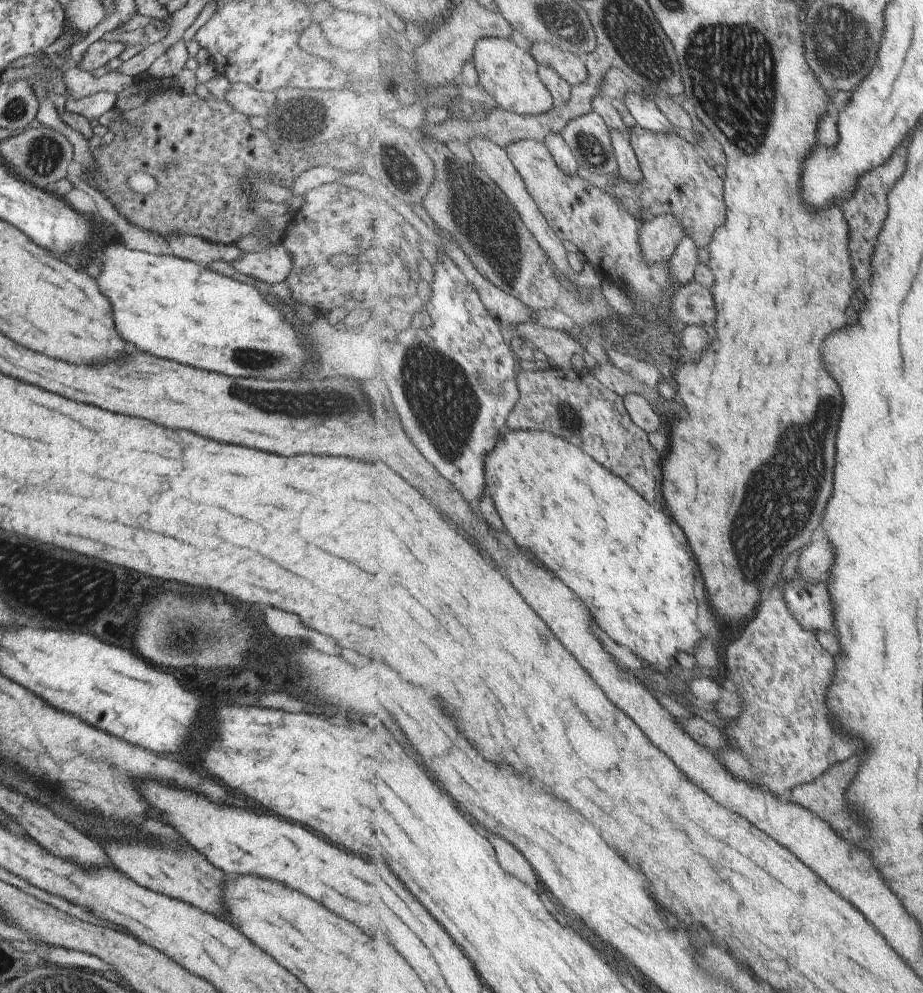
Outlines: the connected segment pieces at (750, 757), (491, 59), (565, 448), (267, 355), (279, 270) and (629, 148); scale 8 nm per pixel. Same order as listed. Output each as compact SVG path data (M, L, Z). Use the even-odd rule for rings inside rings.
M776 587L770 590L769 597L761 602L759 610L756 612L754 618L751 619L751 622L747 622L740 638L729 646L726 676L742 698L743 714L738 719L729 721L726 728L723 729L728 739L728 747L725 747L724 750L717 751L716 756L724 763L724 766L728 767L728 770L732 771L732 774L736 775L741 781L750 782L750 785L764 786L770 790L770 793L774 794L774 798L783 799L784 797L788 797L795 787L816 781L819 776L829 771L833 765L844 763L851 754L855 754L855 752L861 748L861 740L843 740L843 738L837 734L837 726L835 726L833 720L831 720L831 712L828 709L828 690L831 689L832 682L835 681L835 678L833 678L833 676L835 676L835 656L829 654L829 652L819 644L819 640L815 638L815 634L813 634L811 630L806 629L798 621L798 618L789 608L785 593L781 594L781 590L777 590Z
M487 37L475 47L474 68L479 75L479 83L495 98L497 104L511 112L523 115L540 115L554 106L554 96L548 86L538 76L538 62L531 52L517 46L511 38Z
M506 428L509 432L505 432L505 434L501 434L501 438L497 440L497 446L495 446L495 450L493 450L493 454L489 454L489 458L485 458L484 464L487 464L487 486L489 486L489 492L491 492L491 496L493 496L493 500L495 500L495 504L497 504L497 510L499 510L499 514L501 514L501 518L503 518L503 524L505 524L506 530L509 530L506 534L511 534L513 538L515 538L515 542L521 546L521 548L525 548L525 550L529 550L529 552L533 552L535 556L537 556L537 560L539 562L543 562L549 570L553 570L553 574L557 574L557 578L561 578L587 606L589 606L589 610L593 610L593 618L597 618L597 624L617 642L617 644L621 644L621 646L627 646L631 652L635 652L637 656L639 656L639 660L642 662L648 662L649 664L653 664L662 670L667 670L669 666L671 666L671 662L673 662L673 658L679 654L679 652L695 652L695 648L699 646L699 642L701 642L701 632L699 632L699 628L697 628L697 618L699 618L699 600L697 598L693 598L693 572L695 572L695 560L693 560L693 552L691 552L691 548L689 548L689 544L685 544L679 536L675 536L675 532L673 532L673 522L671 522L671 518L665 514L665 512L661 512L661 510L657 510L657 508L653 508L649 502L645 502L623 478L619 478L619 476L615 476L611 470L607 470L605 466L601 466L595 458L591 458L589 454L585 454L579 446L571 446L571 442L567 442L567 440L563 440L561 436L555 436L555 434L549 434L549 432L537 432L537 430L511 430ZM671 574L677 574L677 578L673 580L671 578Z
M118 243L101 248L101 266L95 280L111 302L111 314L119 336L147 354L227 376L279 380L301 376L300 367L305 362L301 346L305 344L303 334L297 334L291 324L288 326L279 310L265 302L265 296L260 296L249 284L222 276L182 256L155 255Z
M281 243L273 244L257 252L242 252L231 266L245 276L272 285L285 280L291 268L289 253Z
M613 129L611 132L619 165L619 174L630 181L642 181L643 169L632 145L631 132L620 131L619 129Z

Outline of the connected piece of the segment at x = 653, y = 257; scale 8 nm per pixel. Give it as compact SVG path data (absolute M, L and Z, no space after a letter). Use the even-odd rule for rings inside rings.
M669 216L655 217L639 230L644 257L651 265L667 265L685 236L682 224Z

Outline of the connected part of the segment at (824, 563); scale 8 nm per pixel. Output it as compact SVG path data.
M819 528L817 534L815 534L815 540L805 548L803 556L799 558L798 572L805 583L819 584L829 574L829 568L831 568L833 560L835 560L833 546L825 538L823 528Z

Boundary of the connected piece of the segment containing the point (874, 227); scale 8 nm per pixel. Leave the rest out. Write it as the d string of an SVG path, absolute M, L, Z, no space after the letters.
M907 142L901 146L901 150L897 150L897 154L885 166L869 172L867 176L861 178L859 190L857 190L857 204L859 204L857 208L859 210L855 208L855 194L847 202L843 202L845 214L849 214L849 226L851 226L851 234L853 234L849 252L853 254L853 266L857 266L857 282L861 286L865 286L871 280L871 260L875 256L876 244L879 241L880 233L884 230L890 209L887 196L889 196L889 192L892 192L897 180L903 176L905 164L907 164Z

